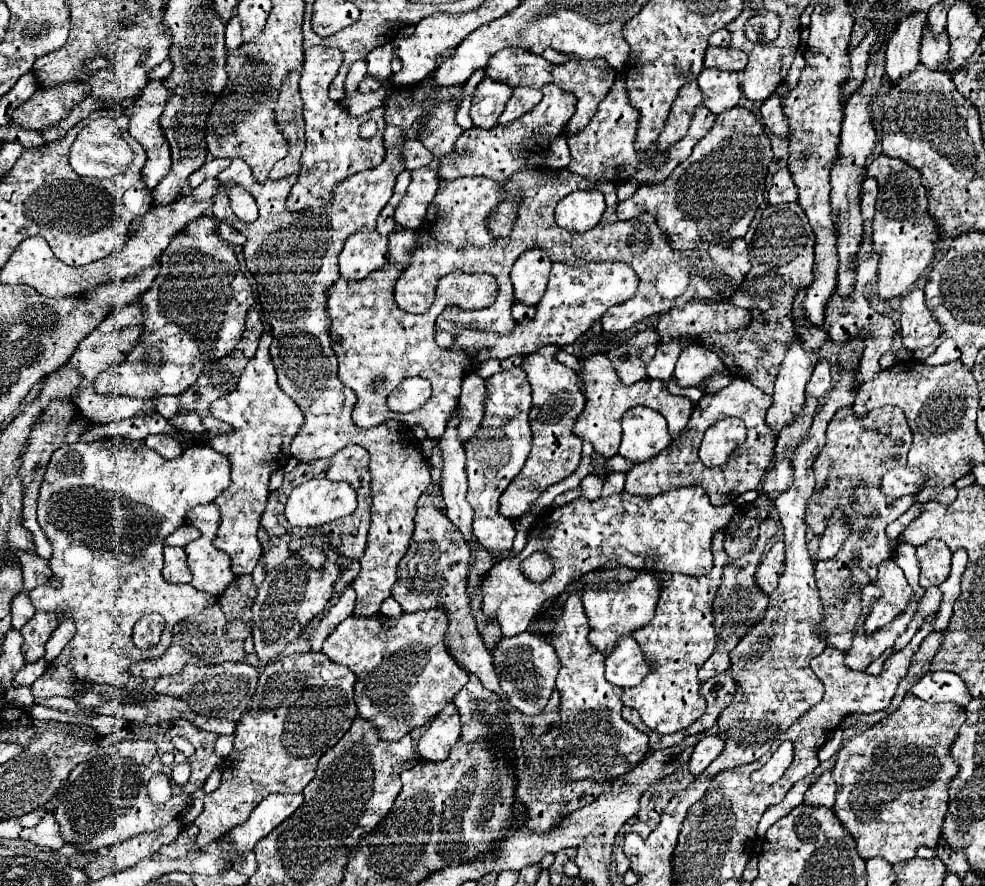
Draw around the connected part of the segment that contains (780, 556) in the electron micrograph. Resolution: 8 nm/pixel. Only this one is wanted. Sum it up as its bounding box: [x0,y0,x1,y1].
[755,541,785,594]

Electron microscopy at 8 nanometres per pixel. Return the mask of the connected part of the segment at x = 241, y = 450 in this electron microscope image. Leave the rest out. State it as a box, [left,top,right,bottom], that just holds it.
[169,332,303,574]

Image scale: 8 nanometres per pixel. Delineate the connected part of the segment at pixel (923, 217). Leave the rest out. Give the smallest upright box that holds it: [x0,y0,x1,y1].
[866,154,941,300]

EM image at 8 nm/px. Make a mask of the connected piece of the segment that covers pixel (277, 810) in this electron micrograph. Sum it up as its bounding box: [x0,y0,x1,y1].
[227,794,303,852]

